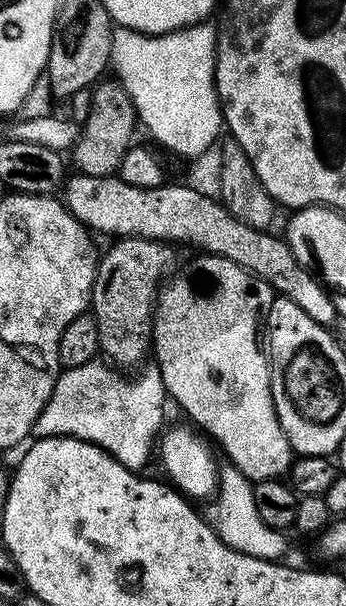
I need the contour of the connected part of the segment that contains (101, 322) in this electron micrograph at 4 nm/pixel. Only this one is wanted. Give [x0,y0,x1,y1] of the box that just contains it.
[91,236,177,370]

